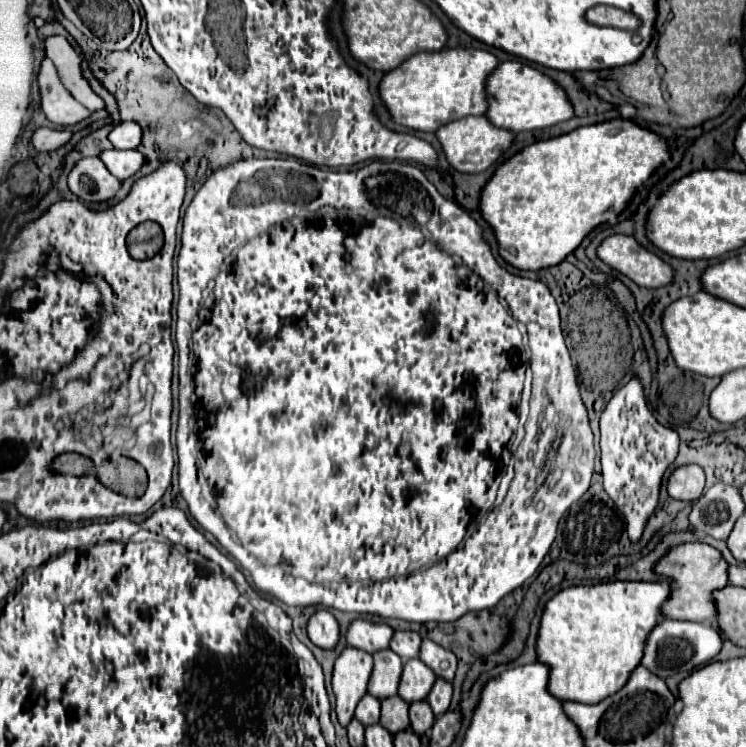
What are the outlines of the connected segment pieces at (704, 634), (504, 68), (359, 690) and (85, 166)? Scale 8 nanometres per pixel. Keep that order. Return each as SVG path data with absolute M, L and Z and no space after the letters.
M663 618L651 632L647 646L645 646L645 656L641 664L649 668L653 674L667 678L677 672L689 672L691 668L699 668L713 660L723 648L723 638L721 634L711 628L709 624L699 624L699 622L687 622L687 620L669 620Z
M507 60L497 66L497 70L491 74L487 82L487 94L491 96L489 96L489 110L485 116L495 126L507 128L511 132L541 130L555 126L559 122L567 122L575 116L567 92L553 78L519 60Z
M347 646L335 662L333 670L333 692L335 692L335 712L339 724L347 728L353 720L355 706L367 694L367 682L371 678L373 658L371 654Z
M81 158L69 174L69 190L85 204L111 200L121 190L121 184L99 158Z

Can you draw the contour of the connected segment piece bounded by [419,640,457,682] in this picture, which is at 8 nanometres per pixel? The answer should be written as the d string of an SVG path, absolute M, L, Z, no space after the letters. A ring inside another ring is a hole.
M423 640L419 658L421 658L437 676L447 678L447 682L453 682L455 670L457 670L457 656L455 656L451 650L445 650L445 648L441 648L439 644L435 644L435 642L431 642L431 640ZM441 660L449 660L449 662L451 662L451 668L449 668L449 670L441 670L441 666L439 666Z

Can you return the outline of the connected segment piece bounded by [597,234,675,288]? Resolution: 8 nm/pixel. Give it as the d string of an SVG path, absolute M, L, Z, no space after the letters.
M613 234L605 238L597 256L645 288L667 286L667 282L671 282L671 274L675 274L665 260L643 248L633 236Z

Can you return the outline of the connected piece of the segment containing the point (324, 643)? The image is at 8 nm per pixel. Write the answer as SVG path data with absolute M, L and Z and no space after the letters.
M319 610L311 616L307 632L311 642L323 650L333 650L339 644L339 622L327 610Z

